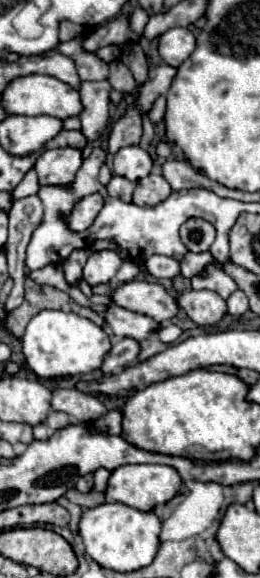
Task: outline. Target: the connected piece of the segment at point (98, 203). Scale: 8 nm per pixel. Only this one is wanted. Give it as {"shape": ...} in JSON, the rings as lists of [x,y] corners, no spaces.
{"shape":[[[85,196],[73,204],[73,210],[69,214],[61,214],[61,218],[69,226],[69,230],[85,232],[95,222],[101,208],[103,208],[101,196]]]}

